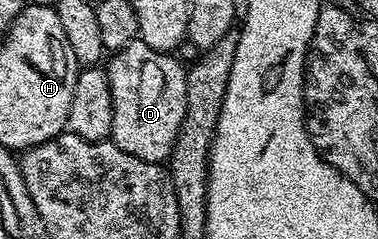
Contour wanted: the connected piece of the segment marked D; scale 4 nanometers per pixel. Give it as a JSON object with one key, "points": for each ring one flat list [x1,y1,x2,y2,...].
{"points":[[142,40,133,41,113,54,110,65,105,66,108,83,112,91,112,131,109,140,120,151,136,155,136,159,166,163,170,159,177,141,178,132,185,115,185,81,186,72,183,62,177,56,161,53,148,47]]}

